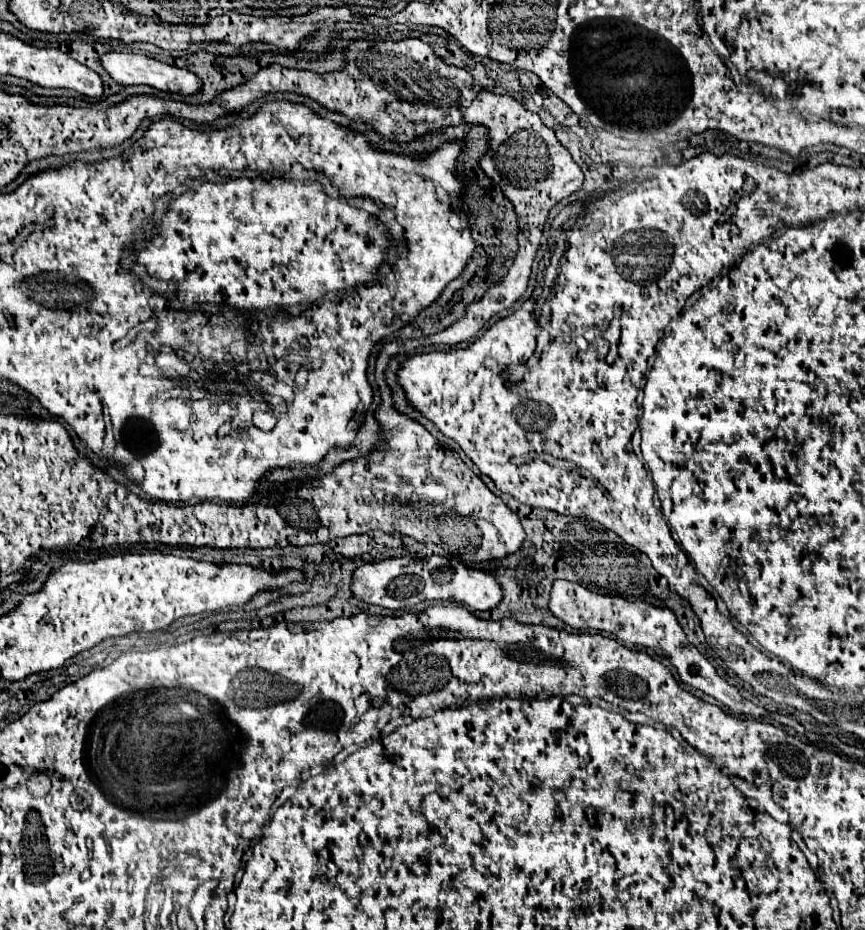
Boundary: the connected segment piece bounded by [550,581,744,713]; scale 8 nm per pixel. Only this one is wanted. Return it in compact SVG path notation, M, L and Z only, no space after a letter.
M556 581L552 587L552 595L550 595L550 611L554 613L554 617L558 617L560 621L564 621L566 625L574 629L582 629L582 631L596 629L596 631L614 635L618 641L626 645L638 645L638 647L652 649L656 653L664 653L664 657L670 659L670 663L678 669L678 675L682 677L686 685L712 695L714 699L730 707L734 713L740 713L744 699L738 693L738 689L728 685L716 673L712 663L694 645L688 643L686 633L682 631L676 615L670 609L656 607L650 603L632 603L632 601L626 601L614 595L592 593L586 587L578 583L570 583L570 581Z

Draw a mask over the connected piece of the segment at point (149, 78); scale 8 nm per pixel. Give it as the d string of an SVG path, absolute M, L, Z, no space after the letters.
M108 53L102 57L102 65L120 85L150 85L158 91L178 95L202 91L202 81L192 71L160 63L146 55Z

